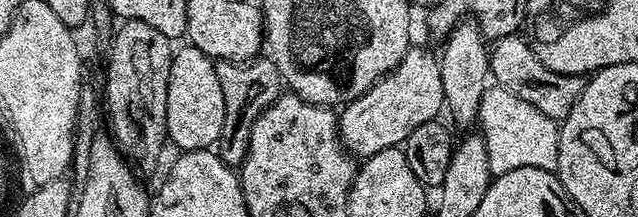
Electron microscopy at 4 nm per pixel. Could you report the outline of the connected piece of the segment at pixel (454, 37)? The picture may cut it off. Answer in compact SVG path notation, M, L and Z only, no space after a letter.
M466 19L459 22L447 34L444 49L439 54L441 83L444 90L443 106L446 113L460 127L466 127L478 119L483 93L488 88L490 76L490 51L486 38L477 22Z

